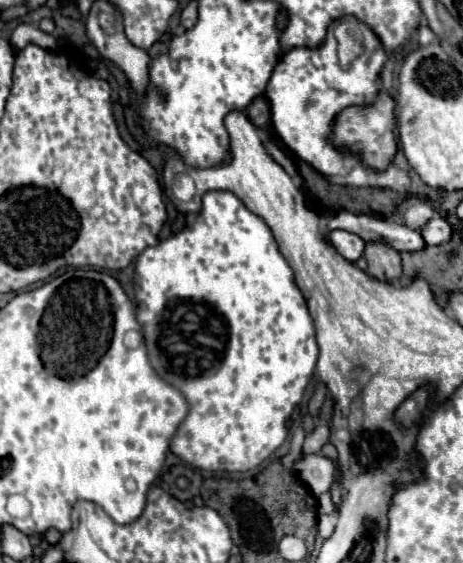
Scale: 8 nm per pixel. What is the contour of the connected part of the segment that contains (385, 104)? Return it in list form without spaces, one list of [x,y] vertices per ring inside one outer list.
[[[381,91],[377,101],[369,107],[353,107],[353,109],[345,109],[345,113],[341,113],[341,117],[337,117],[335,127],[333,127],[333,143],[335,145],[345,145],[351,151],[361,155],[361,167],[375,167],[375,169],[385,169],[397,147],[395,147],[395,139],[393,139],[393,123],[395,123],[395,101]]]

